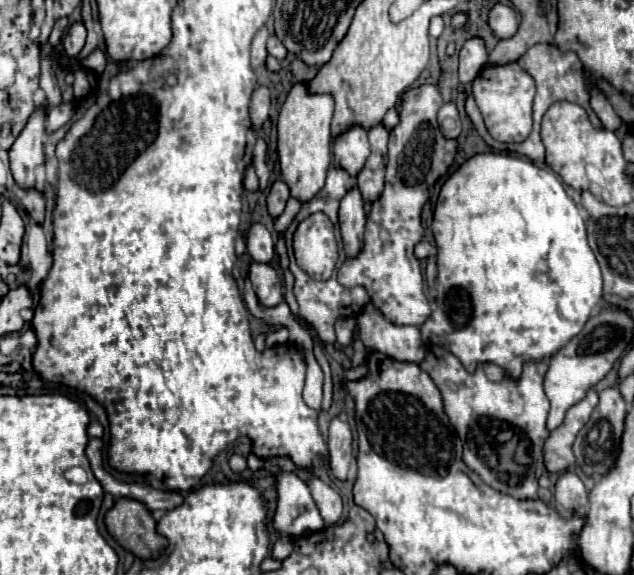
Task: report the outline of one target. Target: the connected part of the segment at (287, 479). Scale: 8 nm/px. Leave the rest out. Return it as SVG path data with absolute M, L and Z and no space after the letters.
M277 474L277 492L279 500L273 522L281 534L299 536L307 530L317 532L325 528L309 486L295 474Z

